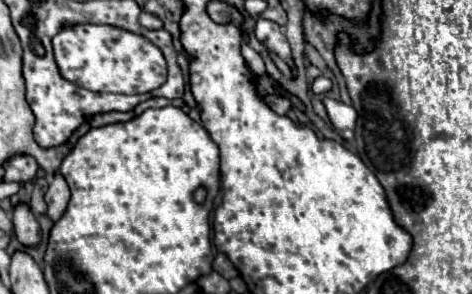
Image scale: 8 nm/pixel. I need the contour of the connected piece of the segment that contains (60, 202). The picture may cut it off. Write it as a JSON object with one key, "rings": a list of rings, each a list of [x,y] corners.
{"rings":[[[55,172],[53,178],[51,178],[51,182],[49,182],[49,188],[47,188],[47,192],[45,192],[45,202],[47,202],[47,206],[49,206],[49,208],[47,208],[47,216],[49,216],[53,222],[61,218],[63,210],[67,208],[69,196],[71,196],[71,192],[69,192],[69,186],[67,186],[63,174],[61,174],[61,172]]]}

